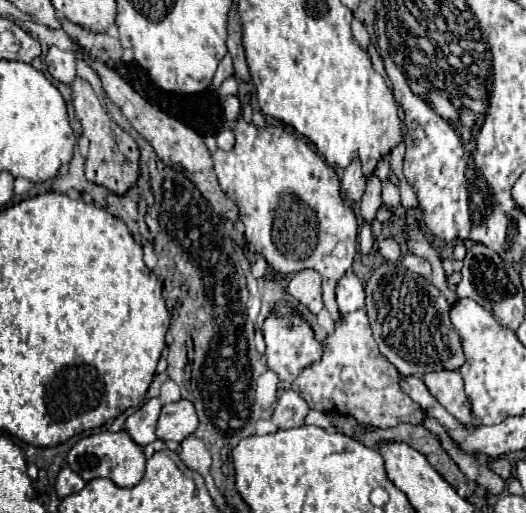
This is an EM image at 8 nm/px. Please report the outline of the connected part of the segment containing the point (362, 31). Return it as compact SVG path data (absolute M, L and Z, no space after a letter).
M353 20L353 36L355 36L357 44L359 44L363 50L369 48L369 32L367 32L367 28L365 28L359 20Z

